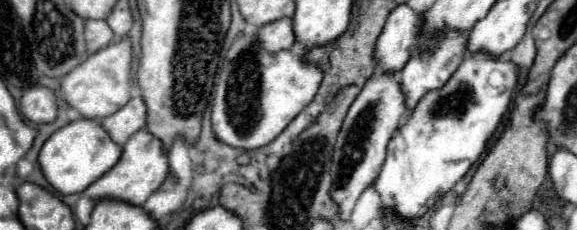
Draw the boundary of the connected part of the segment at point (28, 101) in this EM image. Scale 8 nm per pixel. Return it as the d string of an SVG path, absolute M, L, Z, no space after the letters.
M34 85L24 91L20 99L20 111L26 119L34 123L50 123L56 119L56 95L44 85Z

